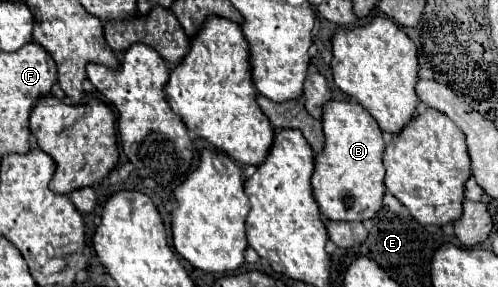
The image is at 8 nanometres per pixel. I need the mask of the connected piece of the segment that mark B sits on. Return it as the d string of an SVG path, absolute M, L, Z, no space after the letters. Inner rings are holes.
M331 100L323 106L325 148L315 158L315 174L311 178L315 200L329 220L363 222L371 220L383 208L385 140L379 124L357 102Z

